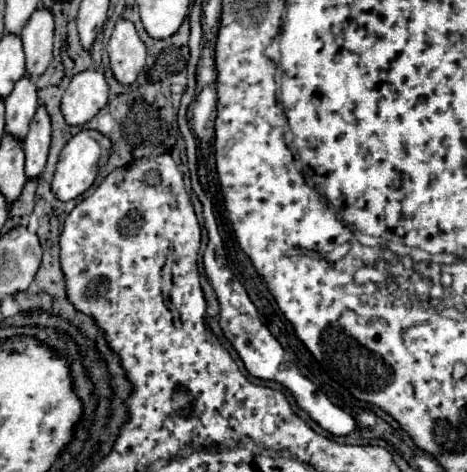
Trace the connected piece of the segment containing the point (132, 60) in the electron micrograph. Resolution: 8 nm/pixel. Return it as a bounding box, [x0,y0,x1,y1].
[110,19,146,85]

